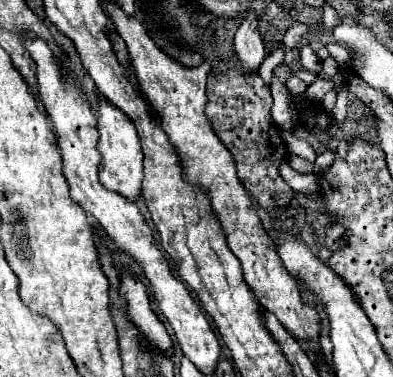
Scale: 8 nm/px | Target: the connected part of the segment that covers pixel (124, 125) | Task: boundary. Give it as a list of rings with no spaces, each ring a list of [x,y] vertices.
[[[101,99],[97,105],[97,131],[99,131],[99,153],[101,153],[101,169],[99,169],[99,179],[101,183],[111,189],[121,193],[123,197],[137,201],[141,195],[141,179],[143,179],[143,153],[141,153],[141,143],[135,131],[135,125],[131,119],[125,117],[123,111],[115,109],[107,99]]]

